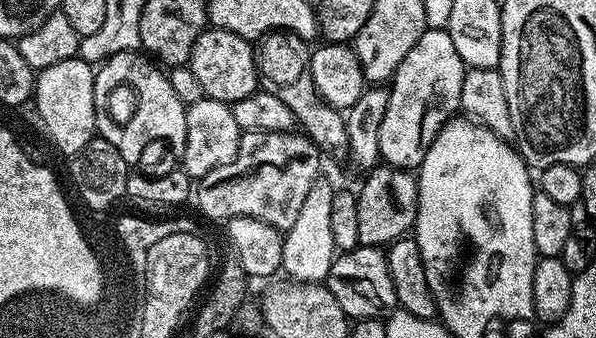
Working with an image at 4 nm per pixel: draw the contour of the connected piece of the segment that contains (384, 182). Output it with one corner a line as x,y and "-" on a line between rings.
384,164
366,174
363,186
357,189
357,235
360,245
386,247
398,237
410,234
415,224
419,183
416,174
410,169
394,169

